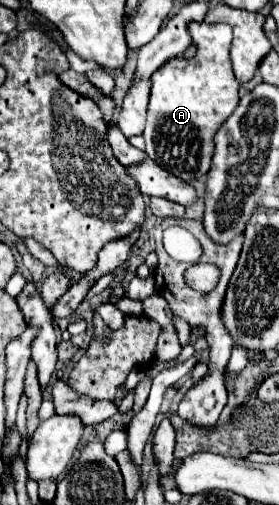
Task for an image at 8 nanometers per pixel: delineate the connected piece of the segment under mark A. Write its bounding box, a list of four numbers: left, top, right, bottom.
[144,21,240,183]

